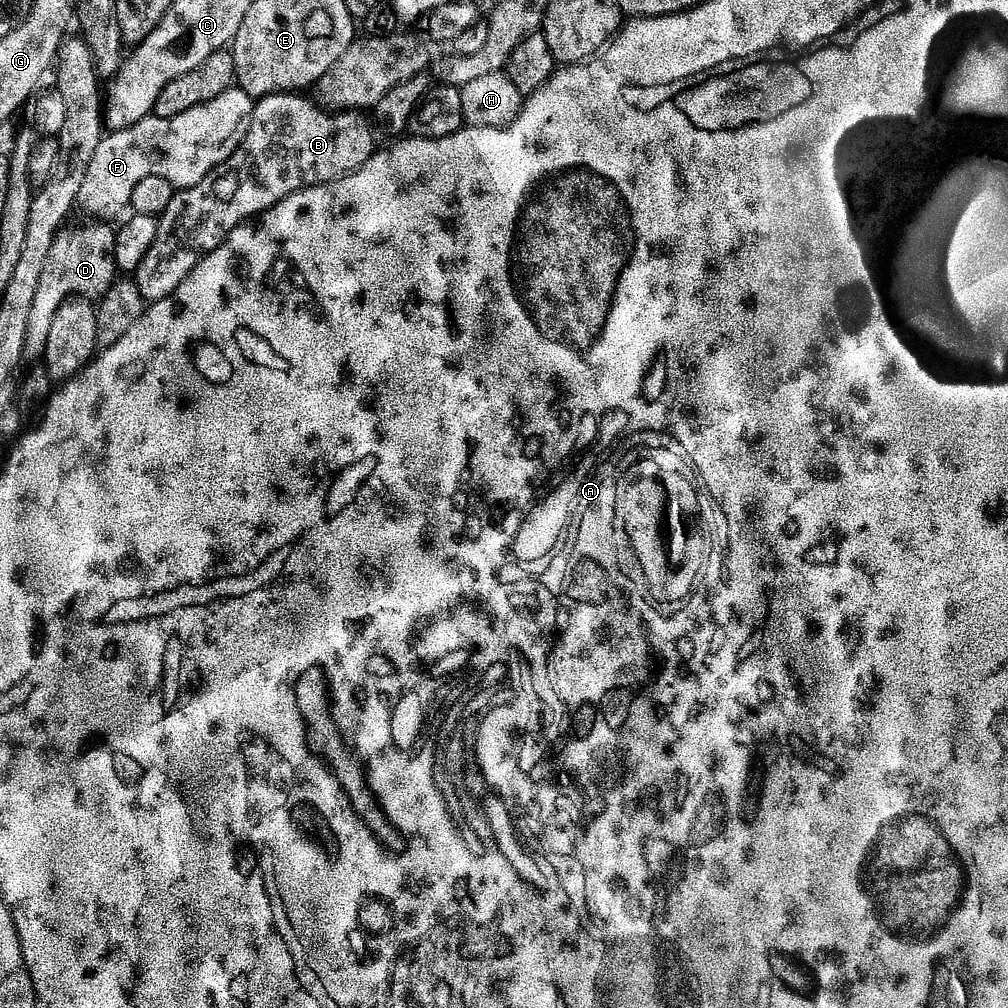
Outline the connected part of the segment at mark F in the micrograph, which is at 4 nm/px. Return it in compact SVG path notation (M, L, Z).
M231 86L216 99L173 115L170 119L151 116L124 131L111 131L101 139L88 164L88 174L84 178L84 184L79 187L77 200L79 211L92 214L94 216L91 217L94 218L112 218L108 216L118 215L131 205L136 186L151 174L168 180L175 190L182 191L196 187L205 180L206 173L219 165L220 167L225 165L244 143L255 105L253 97L238 86Z

